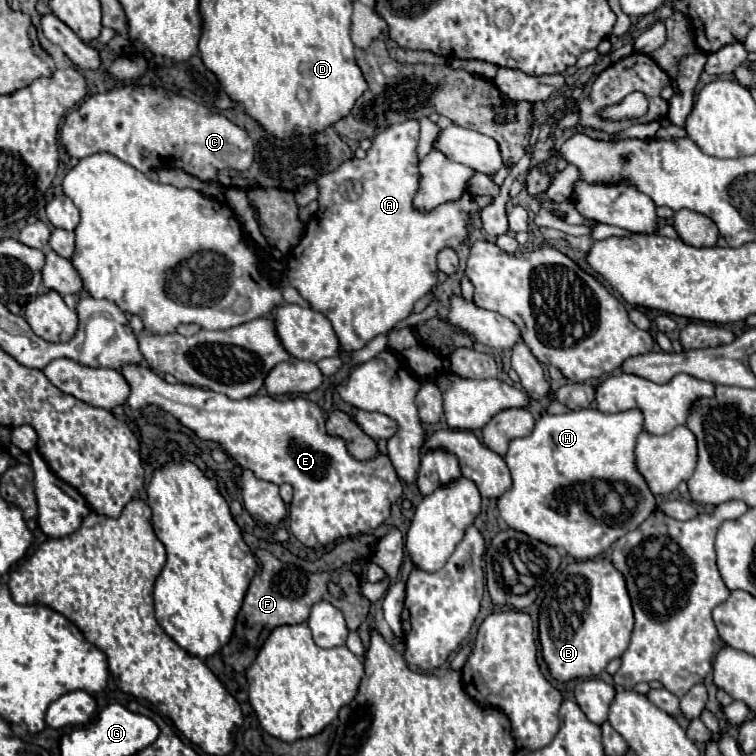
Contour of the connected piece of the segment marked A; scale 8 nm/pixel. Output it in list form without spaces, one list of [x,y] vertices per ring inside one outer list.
[[[406,120],[394,126],[388,126],[384,132],[374,136],[372,148],[364,160],[348,160],[338,170],[328,172],[318,178],[320,208],[308,220],[306,232],[292,250],[288,260],[288,282],[308,300],[310,308],[322,312],[330,322],[340,342],[340,352],[362,350],[374,336],[388,334],[394,324],[406,318],[414,310],[414,302],[422,298],[428,290],[434,288],[438,280],[436,254],[438,250],[450,246],[456,248],[466,238],[466,224],[472,216],[492,204],[500,188],[486,176],[474,174],[468,182],[466,192],[458,202],[444,204],[428,214],[412,208],[412,198],[418,190],[418,144],[420,124],[418,120]]]

